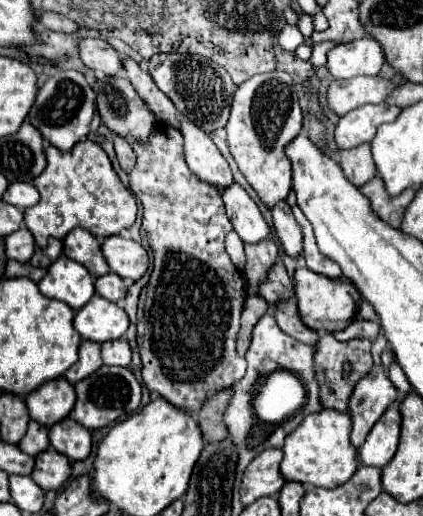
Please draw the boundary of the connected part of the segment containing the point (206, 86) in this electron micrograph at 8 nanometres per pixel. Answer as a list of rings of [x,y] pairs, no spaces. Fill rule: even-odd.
[[[157,53],[149,61],[149,73],[157,87],[173,101],[177,111],[185,113],[185,117],[189,117],[197,127],[205,129],[205,133],[225,127],[237,85],[233,85],[229,73],[221,65],[197,55]]]

